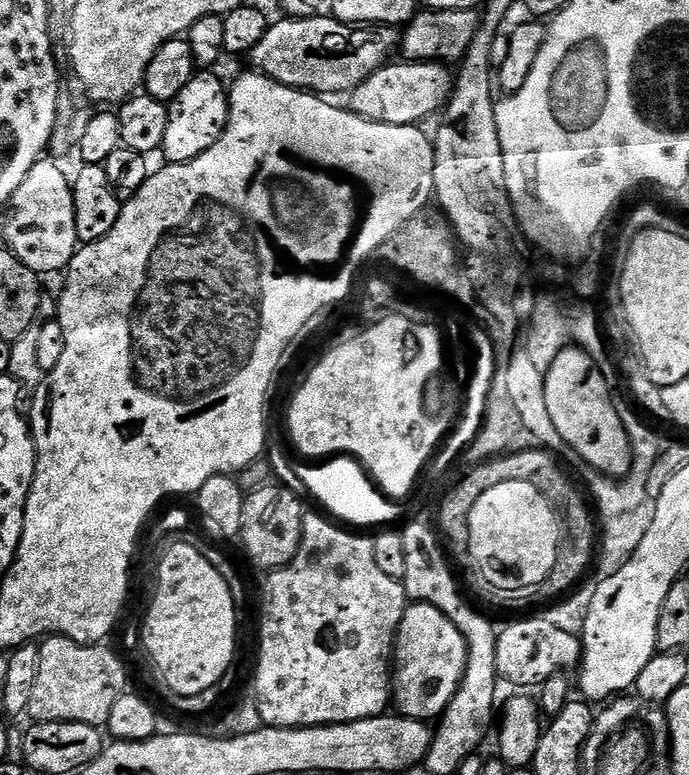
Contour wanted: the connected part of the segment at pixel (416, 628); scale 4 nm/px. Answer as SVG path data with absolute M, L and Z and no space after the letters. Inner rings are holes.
M411 603L404 611L394 649L392 700L397 713L425 722L443 715L461 684L467 664L468 646L458 628L436 607Z

